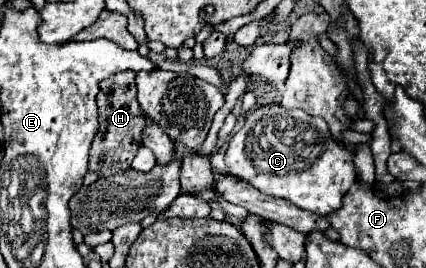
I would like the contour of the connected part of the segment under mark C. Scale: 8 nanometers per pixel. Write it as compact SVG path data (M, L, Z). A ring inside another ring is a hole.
M282 106L258 108L252 114L248 114L244 126L230 138L224 160L226 160L226 168L230 170L230 174L246 180L248 184L258 188L260 192L290 200L298 208L308 210L308 212L316 212L322 216L340 208L342 196L356 180L352 152L332 136L328 124L322 118L308 116L302 110L286 110Z

